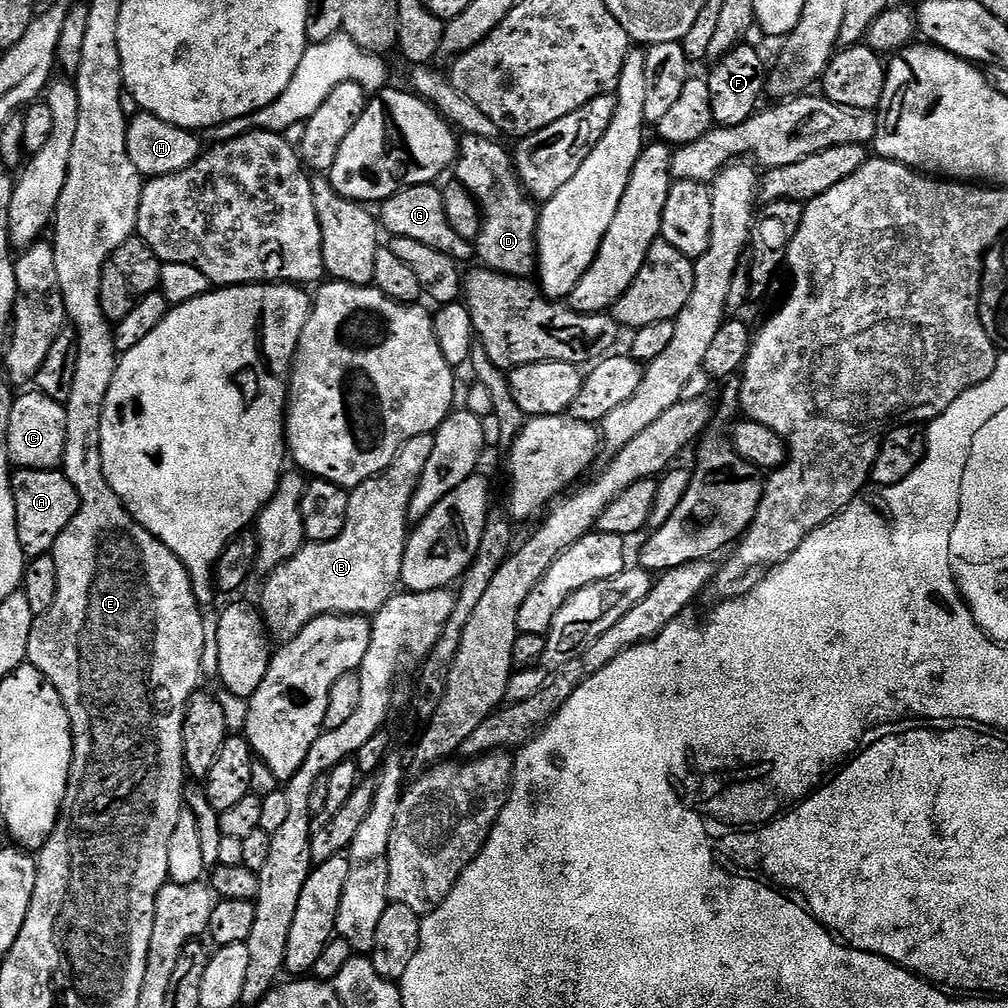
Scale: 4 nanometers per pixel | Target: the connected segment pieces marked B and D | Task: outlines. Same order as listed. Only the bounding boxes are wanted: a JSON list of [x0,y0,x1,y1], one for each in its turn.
[[258,433,436,642],[454,136,540,278]]

